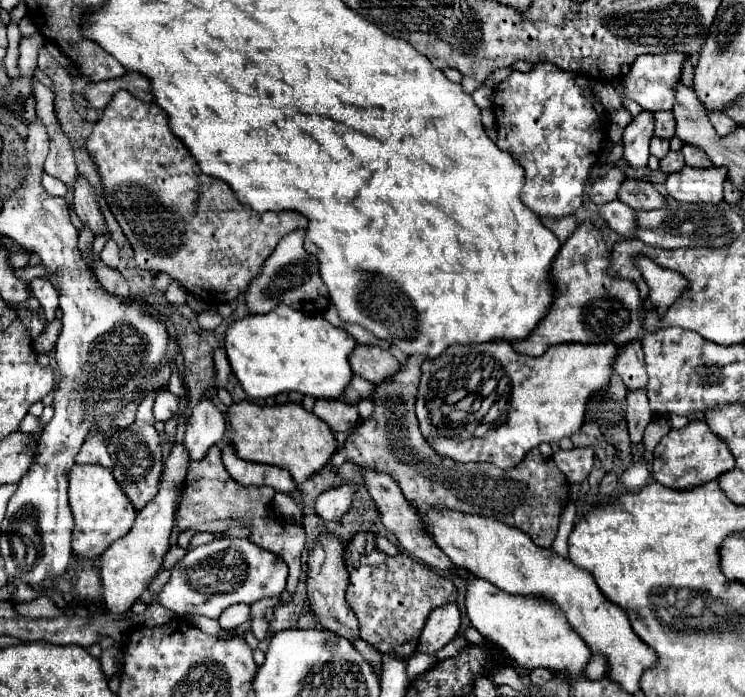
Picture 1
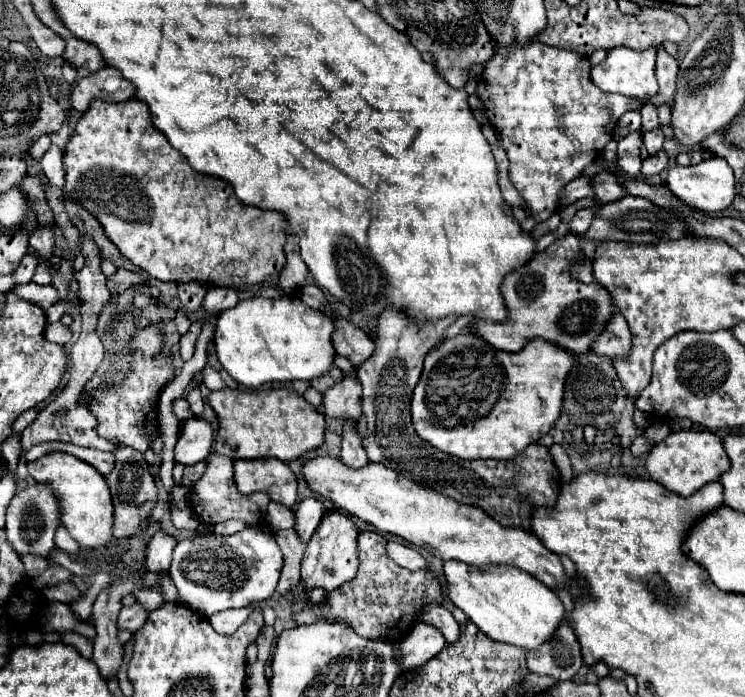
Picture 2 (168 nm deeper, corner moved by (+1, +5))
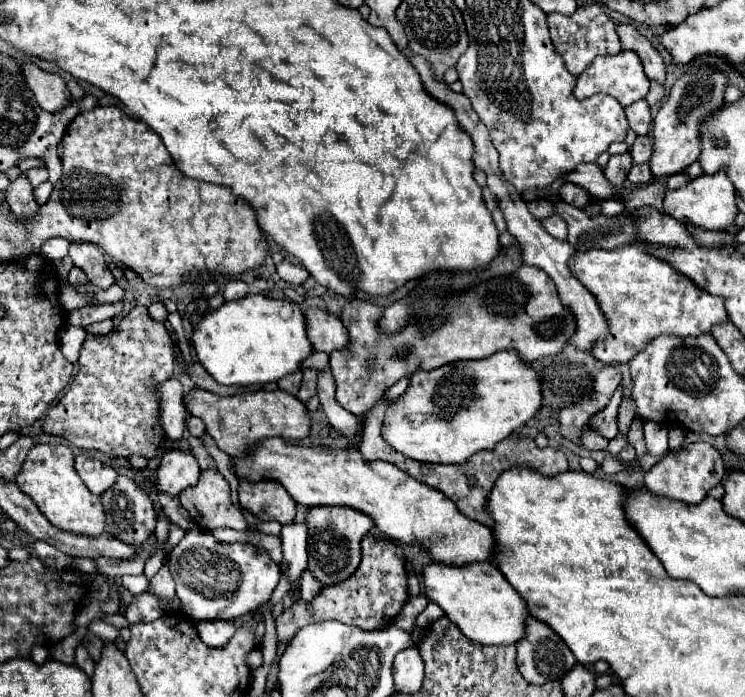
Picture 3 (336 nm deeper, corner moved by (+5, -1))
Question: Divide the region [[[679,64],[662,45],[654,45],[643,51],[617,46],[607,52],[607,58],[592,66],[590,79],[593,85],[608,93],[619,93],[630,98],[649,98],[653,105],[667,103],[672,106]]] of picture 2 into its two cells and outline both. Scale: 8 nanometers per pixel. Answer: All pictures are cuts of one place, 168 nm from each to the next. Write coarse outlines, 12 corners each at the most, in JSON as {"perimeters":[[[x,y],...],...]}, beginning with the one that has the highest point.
{"perimeters":[[[662,45],[656,51],[658,91],[653,105],[672,106],[679,64]],[[617,46],[592,66],[593,85],[651,99],[656,51]]]}

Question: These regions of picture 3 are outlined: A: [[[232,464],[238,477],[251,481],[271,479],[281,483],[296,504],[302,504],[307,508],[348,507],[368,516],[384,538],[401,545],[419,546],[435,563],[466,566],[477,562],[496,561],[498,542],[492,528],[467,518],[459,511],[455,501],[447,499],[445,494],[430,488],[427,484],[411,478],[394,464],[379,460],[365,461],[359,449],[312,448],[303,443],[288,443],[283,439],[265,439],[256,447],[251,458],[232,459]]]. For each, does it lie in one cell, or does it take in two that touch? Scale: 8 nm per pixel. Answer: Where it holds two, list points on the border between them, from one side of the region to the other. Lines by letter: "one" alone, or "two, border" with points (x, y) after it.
A: one

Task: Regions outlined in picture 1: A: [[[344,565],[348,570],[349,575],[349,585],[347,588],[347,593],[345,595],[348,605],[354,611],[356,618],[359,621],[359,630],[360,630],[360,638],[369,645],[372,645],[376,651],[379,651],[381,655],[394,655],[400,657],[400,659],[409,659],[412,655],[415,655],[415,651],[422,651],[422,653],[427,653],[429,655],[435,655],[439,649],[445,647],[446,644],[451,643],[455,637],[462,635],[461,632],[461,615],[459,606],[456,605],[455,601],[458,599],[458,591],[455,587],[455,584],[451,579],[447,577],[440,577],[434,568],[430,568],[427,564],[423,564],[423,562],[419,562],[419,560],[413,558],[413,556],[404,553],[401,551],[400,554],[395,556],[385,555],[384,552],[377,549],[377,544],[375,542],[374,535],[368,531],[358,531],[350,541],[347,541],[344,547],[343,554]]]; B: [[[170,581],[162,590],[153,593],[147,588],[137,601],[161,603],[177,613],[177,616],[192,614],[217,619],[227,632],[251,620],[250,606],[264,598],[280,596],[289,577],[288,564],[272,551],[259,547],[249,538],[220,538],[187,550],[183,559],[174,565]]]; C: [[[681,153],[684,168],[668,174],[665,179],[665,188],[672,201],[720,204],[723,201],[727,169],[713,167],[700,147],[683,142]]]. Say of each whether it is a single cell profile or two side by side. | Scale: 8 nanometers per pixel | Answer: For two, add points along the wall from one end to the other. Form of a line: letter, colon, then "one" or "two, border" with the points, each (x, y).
A: two, border (454, 602), (436, 606), (427, 615), (419, 634), (417, 649)
B: two, border (249, 606), (242, 602), (230, 605), (217, 619)
C: two, border (685, 166), (699, 167), (712, 166)

